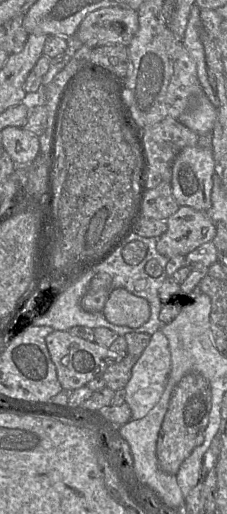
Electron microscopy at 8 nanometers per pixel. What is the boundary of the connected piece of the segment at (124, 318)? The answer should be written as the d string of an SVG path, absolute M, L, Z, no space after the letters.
M119 287L111 291L102 312L114 325L138 328L149 320L150 305L145 298Z

